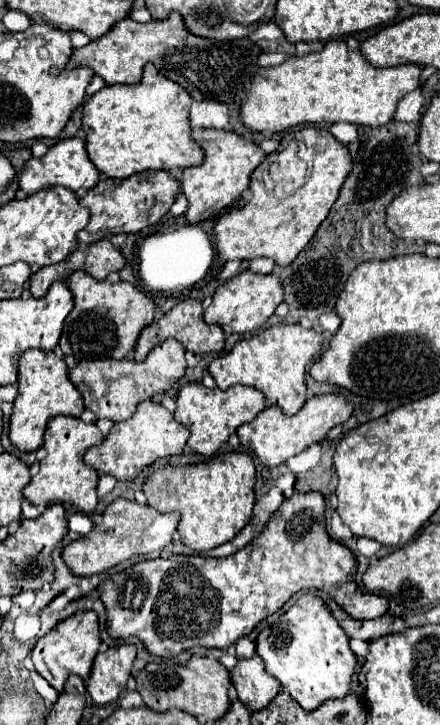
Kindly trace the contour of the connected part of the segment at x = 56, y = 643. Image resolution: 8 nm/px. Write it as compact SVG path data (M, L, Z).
M78 611L68 619L56 623L44 637L40 637L30 651L30 657L34 661L34 669L38 671L38 675L42 675L54 689L62 691L68 675L74 673L84 679L90 675L98 647L100 647L98 615L94 611Z

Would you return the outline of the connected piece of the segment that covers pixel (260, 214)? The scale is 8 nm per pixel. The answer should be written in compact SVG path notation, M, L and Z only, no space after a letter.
M304 127L296 135L300 141L304 141L310 155L306 183L292 193L272 193L266 191L266 181L264 181L264 171L270 167L270 163L258 167L252 173L252 183L250 183L252 199L248 201L248 205L230 209L216 219L214 236L218 255L222 261L230 259L250 261L256 257L272 257L282 267L290 265L296 259L296 255L314 237L316 229L326 219L328 211L338 199L342 183L352 171L352 157L346 145L336 141L326 127Z

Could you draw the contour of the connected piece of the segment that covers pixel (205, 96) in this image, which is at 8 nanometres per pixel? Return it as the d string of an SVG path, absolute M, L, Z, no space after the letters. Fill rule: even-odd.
M172 13L164 21L136 23L132 19L118 21L112 31L104 37L94 39L90 45L82 49L74 49L70 63L74 67L90 67L96 75L100 75L108 85L138 83L146 63L154 63L156 69L182 85L196 101L234 101L238 91L246 91L252 83L254 73L258 71L258 57L262 55L262 47L252 39L234 39L222 43L192 35L180 13ZM228 47L228 49L226 49Z

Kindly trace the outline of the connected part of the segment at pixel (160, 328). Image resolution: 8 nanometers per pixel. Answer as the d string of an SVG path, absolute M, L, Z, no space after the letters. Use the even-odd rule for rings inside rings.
M188 299L188 301L182 301L178 303L176 307L172 307L166 315L162 315L158 321L156 321L156 337L160 341L140 341L136 343L136 361L144 361L146 355L152 351L154 345L166 341L166 339L176 339L180 341L188 351L194 351L196 355L202 355L202 353L212 353L212 351L222 351L224 349L224 331L220 325L208 325L202 317L202 303L198 299Z

